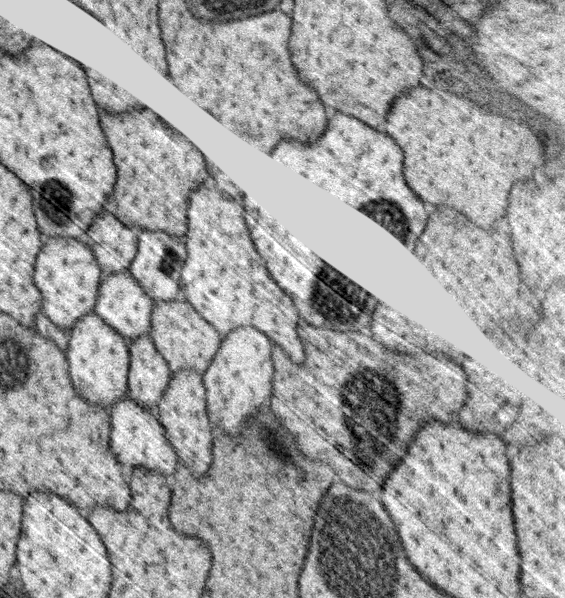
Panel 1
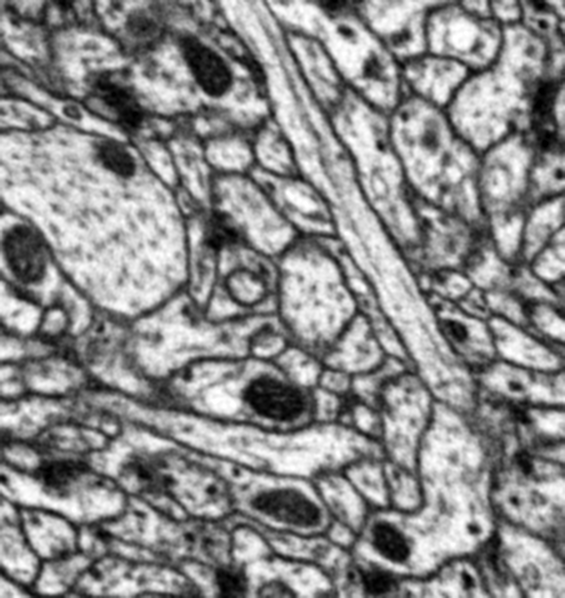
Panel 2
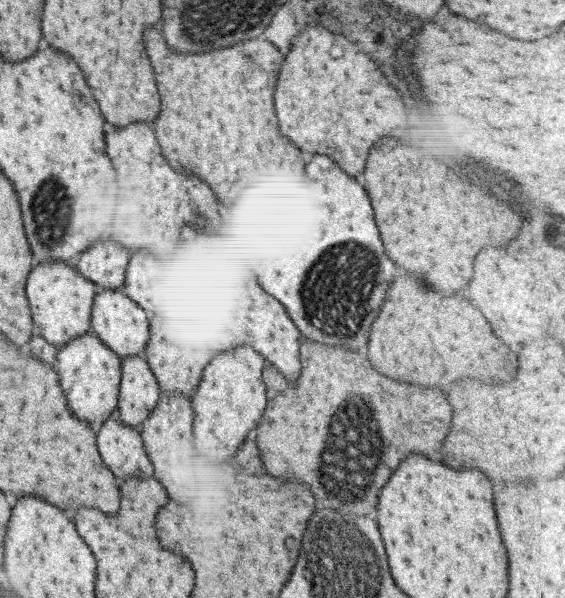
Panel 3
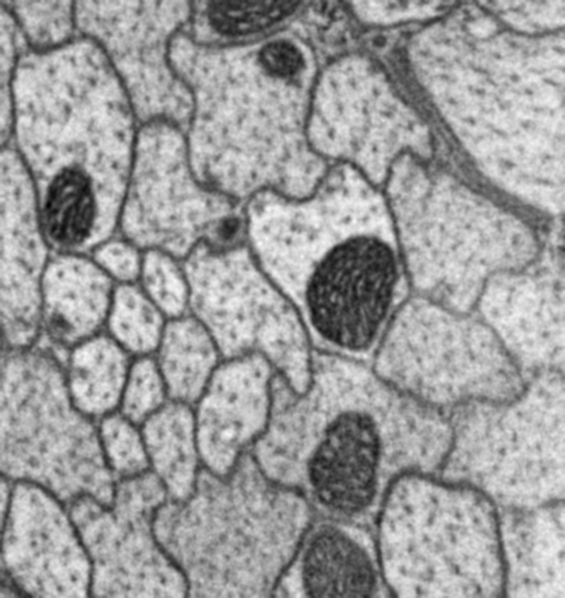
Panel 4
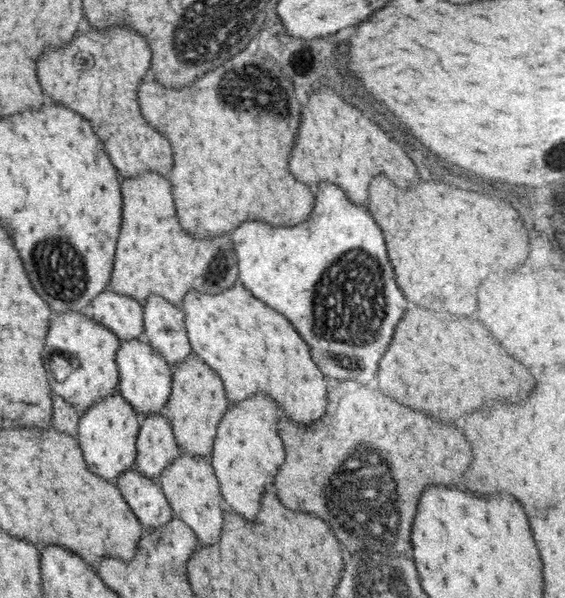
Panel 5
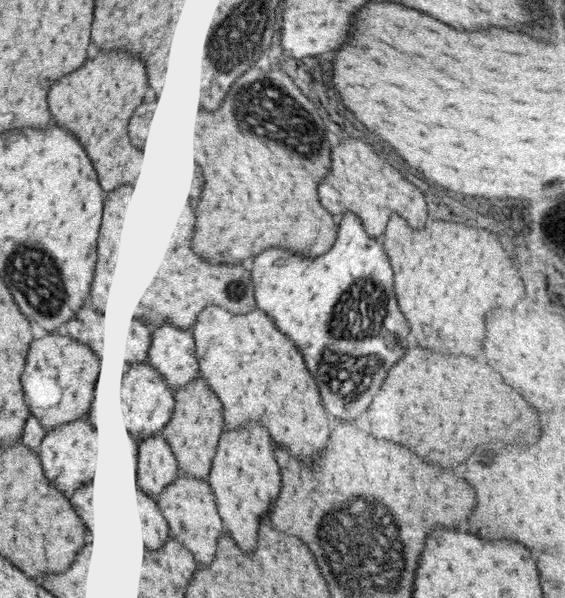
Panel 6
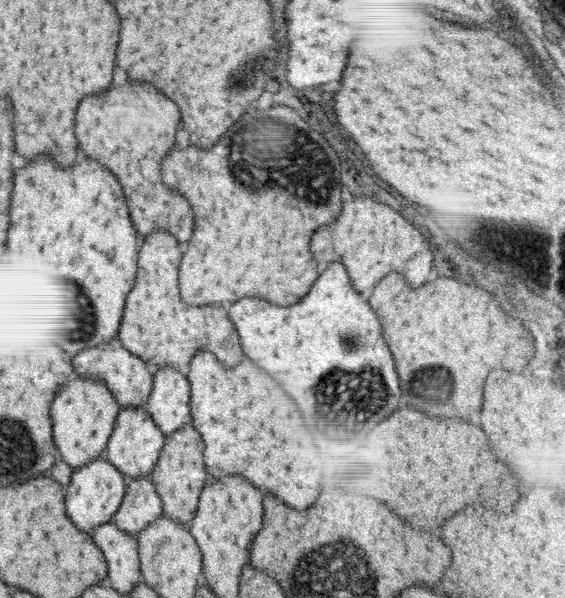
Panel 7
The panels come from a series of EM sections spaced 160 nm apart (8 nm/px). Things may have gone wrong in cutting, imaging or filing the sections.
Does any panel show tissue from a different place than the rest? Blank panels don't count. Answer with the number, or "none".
2

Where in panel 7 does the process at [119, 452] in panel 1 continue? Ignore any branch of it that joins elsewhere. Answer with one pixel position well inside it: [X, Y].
[119, 549]

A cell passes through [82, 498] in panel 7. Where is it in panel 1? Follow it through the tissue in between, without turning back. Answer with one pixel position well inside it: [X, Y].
[97, 358]

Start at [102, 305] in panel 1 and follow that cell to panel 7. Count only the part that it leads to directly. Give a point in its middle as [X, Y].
[134, 446]

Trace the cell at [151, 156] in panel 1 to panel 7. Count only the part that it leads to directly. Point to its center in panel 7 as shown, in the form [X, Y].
[156, 325]

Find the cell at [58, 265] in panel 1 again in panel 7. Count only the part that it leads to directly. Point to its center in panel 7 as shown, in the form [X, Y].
[84, 412]

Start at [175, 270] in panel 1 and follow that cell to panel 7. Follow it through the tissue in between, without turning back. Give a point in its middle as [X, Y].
[169, 402]

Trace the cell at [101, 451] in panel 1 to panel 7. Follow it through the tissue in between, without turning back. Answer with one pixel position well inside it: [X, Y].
[18, 534]

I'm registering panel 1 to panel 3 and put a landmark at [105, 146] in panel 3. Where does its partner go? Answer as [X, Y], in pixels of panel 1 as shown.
[109, 154]

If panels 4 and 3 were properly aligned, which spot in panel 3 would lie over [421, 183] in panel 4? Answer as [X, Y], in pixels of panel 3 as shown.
[401, 189]

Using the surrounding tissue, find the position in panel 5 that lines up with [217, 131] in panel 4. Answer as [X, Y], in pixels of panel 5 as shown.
[193, 152]

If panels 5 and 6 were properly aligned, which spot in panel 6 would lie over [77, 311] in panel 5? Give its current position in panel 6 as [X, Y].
[51, 303]

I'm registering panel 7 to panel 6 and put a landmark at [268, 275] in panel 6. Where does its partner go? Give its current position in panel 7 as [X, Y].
[253, 298]

